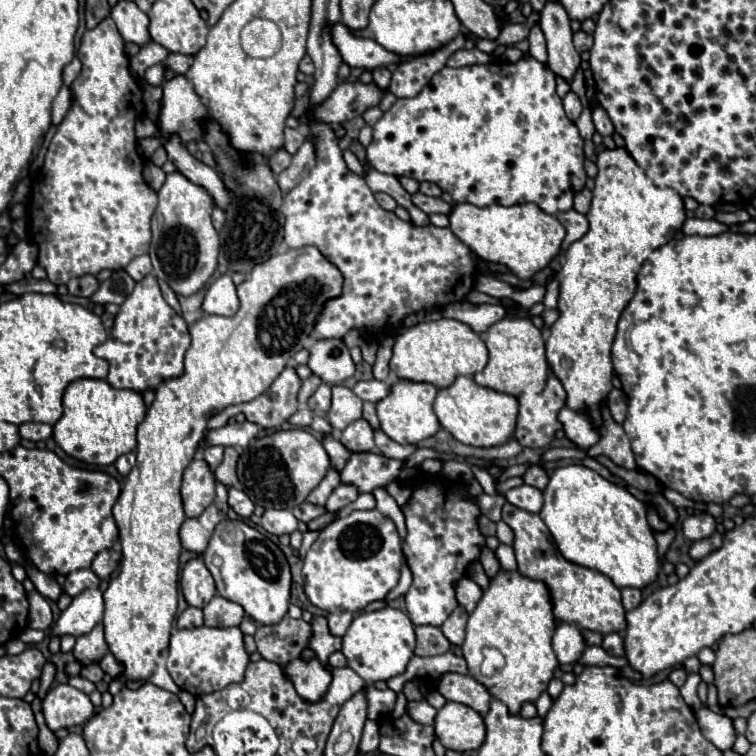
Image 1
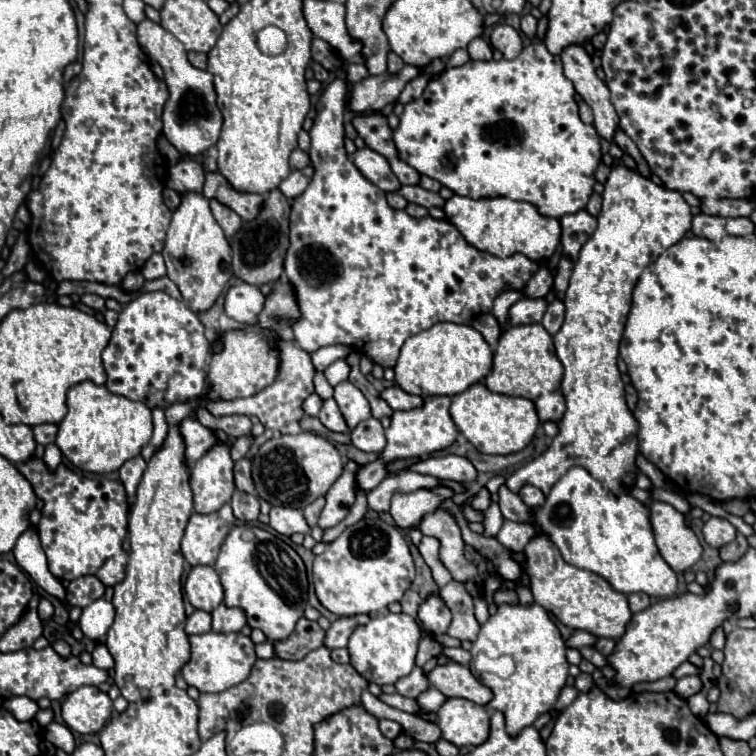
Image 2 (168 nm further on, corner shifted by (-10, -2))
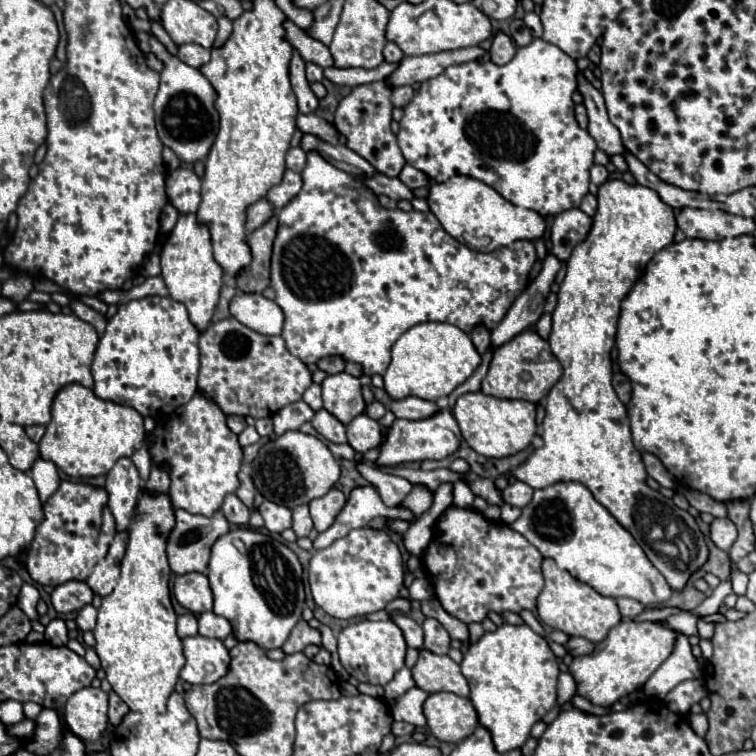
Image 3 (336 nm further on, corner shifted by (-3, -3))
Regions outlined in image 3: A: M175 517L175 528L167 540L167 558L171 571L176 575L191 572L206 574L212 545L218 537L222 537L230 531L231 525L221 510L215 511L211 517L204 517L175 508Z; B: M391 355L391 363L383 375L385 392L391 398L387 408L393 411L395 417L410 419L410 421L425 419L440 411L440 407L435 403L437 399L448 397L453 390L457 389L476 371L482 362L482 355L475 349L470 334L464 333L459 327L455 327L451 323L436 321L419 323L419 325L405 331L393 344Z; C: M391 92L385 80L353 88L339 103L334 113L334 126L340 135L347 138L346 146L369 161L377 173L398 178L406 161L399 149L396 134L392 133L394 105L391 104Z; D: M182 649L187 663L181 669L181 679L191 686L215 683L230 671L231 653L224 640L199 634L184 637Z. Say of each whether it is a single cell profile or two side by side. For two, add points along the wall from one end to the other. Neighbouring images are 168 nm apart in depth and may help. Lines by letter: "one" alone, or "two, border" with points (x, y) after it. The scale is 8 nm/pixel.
A: one
B: two, border (391, 400), (413, 395), (434, 402)
C: one
D: one

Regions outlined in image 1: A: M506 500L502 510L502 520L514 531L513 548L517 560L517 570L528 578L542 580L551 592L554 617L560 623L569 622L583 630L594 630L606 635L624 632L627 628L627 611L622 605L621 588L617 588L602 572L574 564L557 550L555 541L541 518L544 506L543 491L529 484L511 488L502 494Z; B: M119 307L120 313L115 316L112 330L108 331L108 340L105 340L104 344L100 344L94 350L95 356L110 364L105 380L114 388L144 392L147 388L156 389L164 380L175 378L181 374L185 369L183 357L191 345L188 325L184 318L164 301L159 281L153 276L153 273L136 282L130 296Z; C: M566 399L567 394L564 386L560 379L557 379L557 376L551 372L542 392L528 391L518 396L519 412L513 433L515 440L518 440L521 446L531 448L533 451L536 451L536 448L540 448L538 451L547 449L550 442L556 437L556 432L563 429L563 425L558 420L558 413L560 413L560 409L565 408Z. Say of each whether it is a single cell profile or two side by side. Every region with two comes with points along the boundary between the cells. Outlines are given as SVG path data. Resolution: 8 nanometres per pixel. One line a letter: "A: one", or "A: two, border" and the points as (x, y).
A: two, border (506, 503), (509, 502), (517, 507), (539, 514)
B: one
C: one

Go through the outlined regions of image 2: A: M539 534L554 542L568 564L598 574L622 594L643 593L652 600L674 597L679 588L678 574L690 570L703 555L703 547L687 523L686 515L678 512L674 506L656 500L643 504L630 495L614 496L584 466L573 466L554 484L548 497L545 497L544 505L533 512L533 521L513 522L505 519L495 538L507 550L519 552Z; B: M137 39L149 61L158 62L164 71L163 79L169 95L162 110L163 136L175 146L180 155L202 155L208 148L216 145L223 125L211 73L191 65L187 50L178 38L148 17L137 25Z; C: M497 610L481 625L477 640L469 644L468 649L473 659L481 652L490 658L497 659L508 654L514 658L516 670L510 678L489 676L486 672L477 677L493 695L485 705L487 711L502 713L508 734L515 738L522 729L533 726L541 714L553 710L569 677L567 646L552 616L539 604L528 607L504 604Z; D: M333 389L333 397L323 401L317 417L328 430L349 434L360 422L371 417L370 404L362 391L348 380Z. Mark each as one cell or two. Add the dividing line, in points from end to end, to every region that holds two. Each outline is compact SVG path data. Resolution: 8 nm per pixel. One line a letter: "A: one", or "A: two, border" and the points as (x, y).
A: two, border (645, 504), (649, 511), (649, 525), (655, 546), (663, 560), (677, 574)
B: one
C: one
D: two, border (333, 397), (341, 414), (350, 431)

